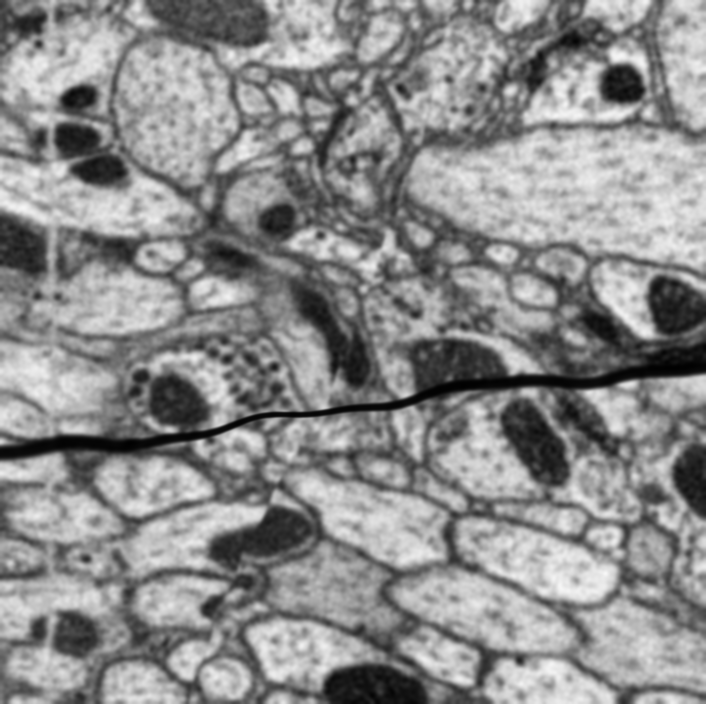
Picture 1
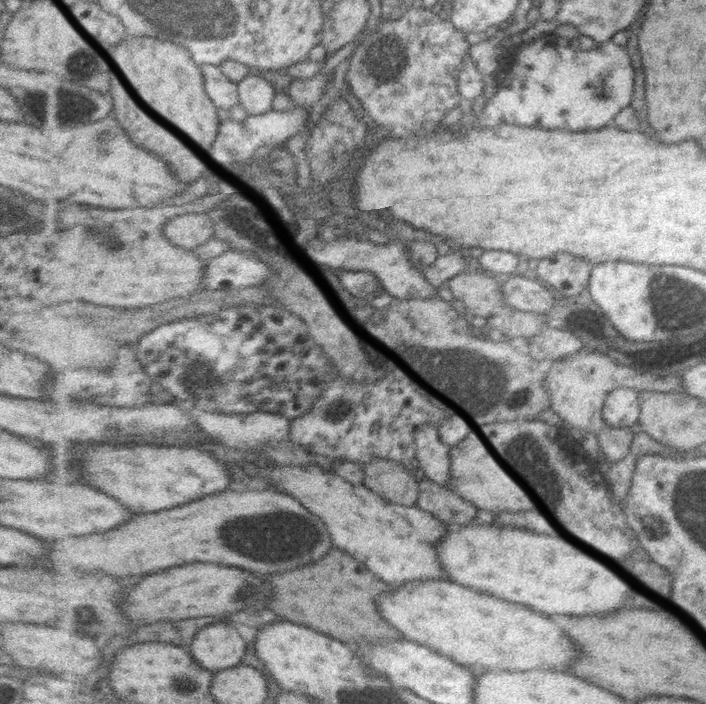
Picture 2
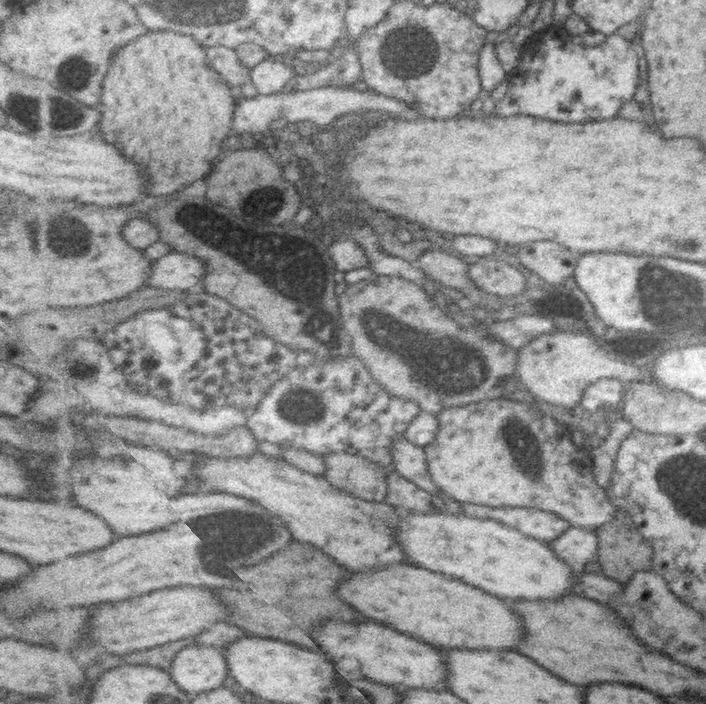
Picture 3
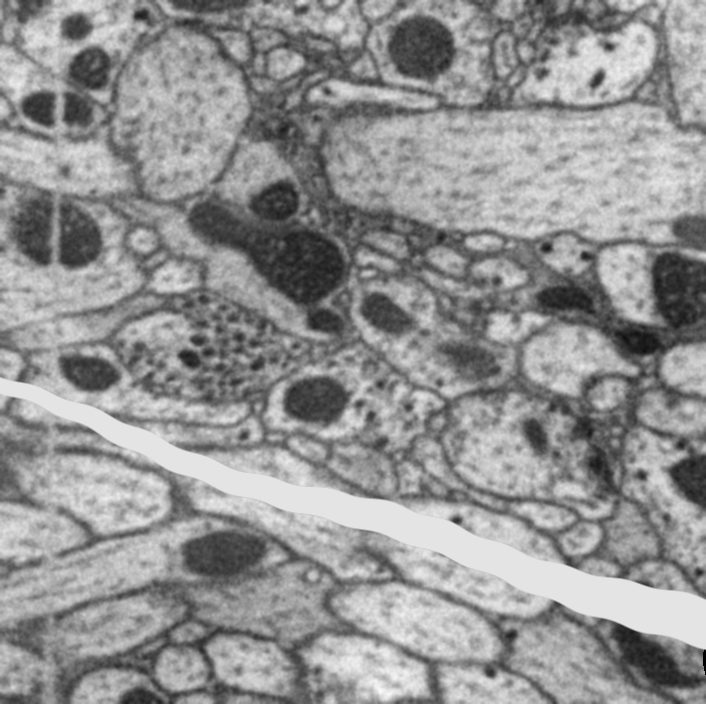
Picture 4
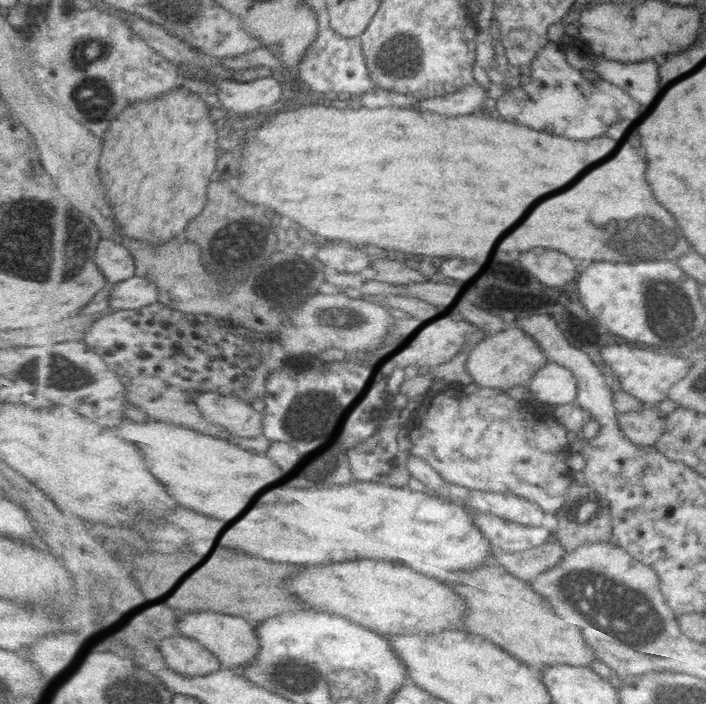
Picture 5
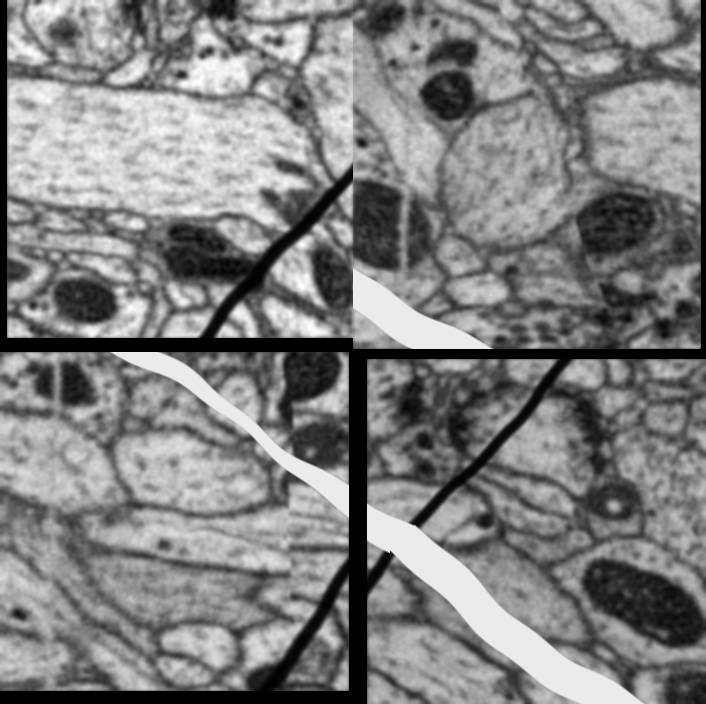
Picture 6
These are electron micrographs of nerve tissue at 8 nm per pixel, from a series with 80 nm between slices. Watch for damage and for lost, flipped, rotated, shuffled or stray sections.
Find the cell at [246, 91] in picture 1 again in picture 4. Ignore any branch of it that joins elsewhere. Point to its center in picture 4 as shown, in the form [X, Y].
[237, 44]

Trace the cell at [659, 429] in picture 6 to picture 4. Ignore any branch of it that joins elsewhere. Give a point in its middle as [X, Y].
[682, 416]

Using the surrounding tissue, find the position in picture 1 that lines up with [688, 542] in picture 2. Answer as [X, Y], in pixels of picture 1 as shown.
[685, 507]

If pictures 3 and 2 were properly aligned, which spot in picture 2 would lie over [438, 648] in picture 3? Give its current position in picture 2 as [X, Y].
[453, 664]

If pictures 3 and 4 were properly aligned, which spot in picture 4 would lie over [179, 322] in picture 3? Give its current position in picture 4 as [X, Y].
[191, 325]

